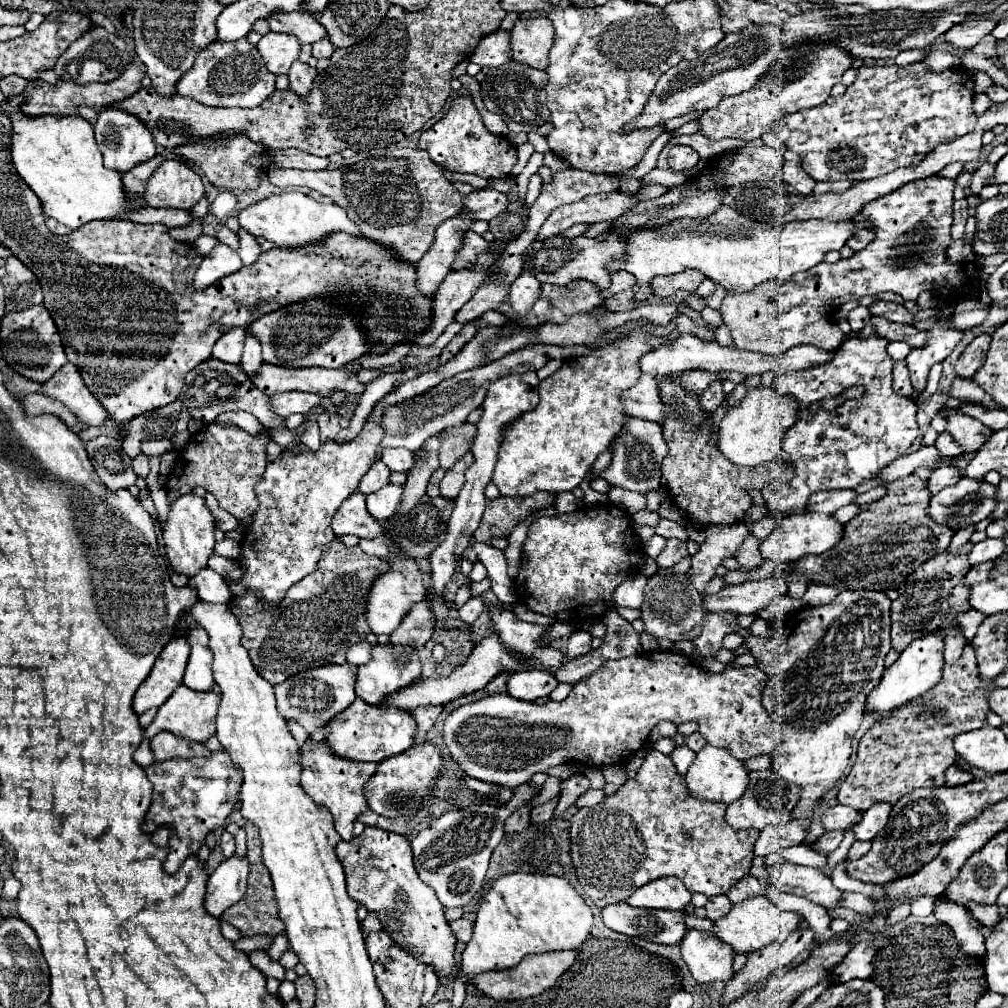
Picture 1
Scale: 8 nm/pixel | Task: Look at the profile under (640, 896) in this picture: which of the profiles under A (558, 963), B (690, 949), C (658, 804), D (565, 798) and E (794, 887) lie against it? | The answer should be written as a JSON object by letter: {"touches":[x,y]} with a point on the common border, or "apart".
{"A":"apart","B":"apart","C":{"touches":[657,879]},"D":"apart","E":"apart"}

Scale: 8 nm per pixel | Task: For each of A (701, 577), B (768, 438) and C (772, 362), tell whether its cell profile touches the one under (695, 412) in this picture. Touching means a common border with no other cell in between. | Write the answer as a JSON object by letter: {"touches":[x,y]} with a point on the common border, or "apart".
{"A":{"touches":[721,523]},"B":{"touches":[734,462]},"C":{"touches":[666,376]}}

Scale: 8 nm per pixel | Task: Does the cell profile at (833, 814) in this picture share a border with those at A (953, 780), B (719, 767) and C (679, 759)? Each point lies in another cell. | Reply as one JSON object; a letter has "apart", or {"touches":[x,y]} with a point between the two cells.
{"A":"apart","B":"apart","C":"apart"}

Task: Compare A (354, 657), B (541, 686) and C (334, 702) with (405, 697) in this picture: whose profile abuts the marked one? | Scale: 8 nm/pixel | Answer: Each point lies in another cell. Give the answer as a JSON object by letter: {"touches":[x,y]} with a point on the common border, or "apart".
{"A":"apart","B":{"touches":[519,670]},"C":"apart"}

